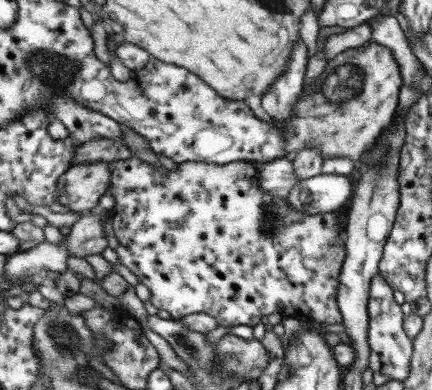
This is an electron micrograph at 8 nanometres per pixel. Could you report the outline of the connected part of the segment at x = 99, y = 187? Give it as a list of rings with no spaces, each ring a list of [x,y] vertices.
[[[110,162],[80,164],[60,179],[58,202],[78,215],[95,211],[101,197],[110,189],[113,165]]]

